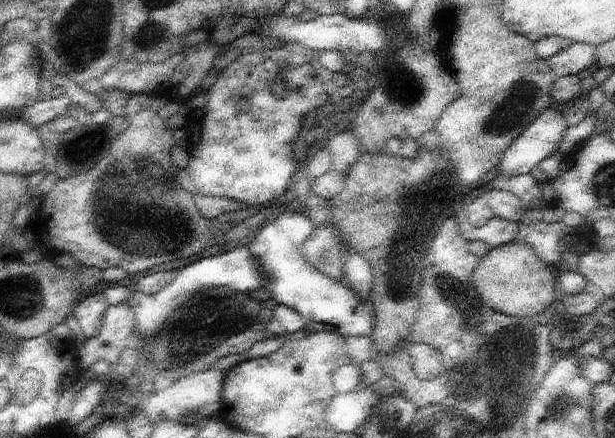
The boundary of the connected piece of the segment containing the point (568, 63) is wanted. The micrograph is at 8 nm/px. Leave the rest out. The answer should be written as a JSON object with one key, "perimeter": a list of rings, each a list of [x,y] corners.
{"perimeter":[[[573,42],[567,49],[561,50],[548,59],[557,78],[579,74],[597,61],[596,47],[583,42]]]}

